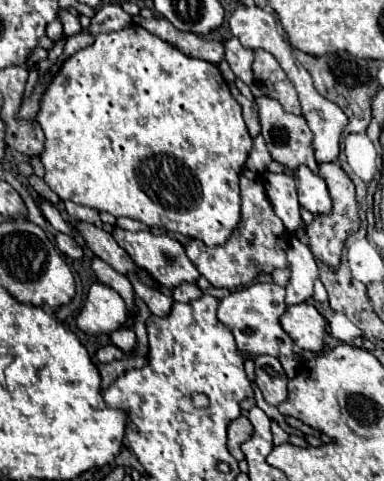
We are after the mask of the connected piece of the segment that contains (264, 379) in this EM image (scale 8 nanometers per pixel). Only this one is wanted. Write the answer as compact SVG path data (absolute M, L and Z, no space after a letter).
M260 355L254 359L254 365L256 365L256 385L260 387L266 403L276 407L282 401L286 401L288 377L280 361L270 355Z

